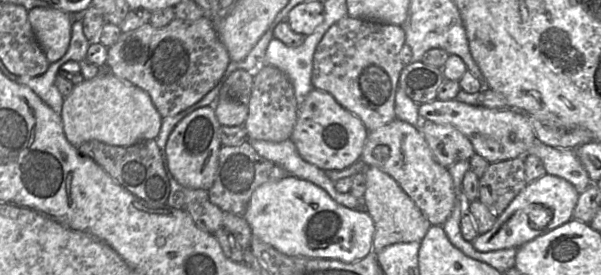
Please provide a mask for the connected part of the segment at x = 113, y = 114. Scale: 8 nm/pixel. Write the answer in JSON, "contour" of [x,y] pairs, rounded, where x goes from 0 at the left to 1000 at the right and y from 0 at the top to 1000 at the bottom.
{"contour":[[[166,247],[158,284],[138,291],[106,356],[100,429],[106,491],[123,535],[153,509],[186,531],[253,509],[261,498],[271,436],[243,331]]]}

